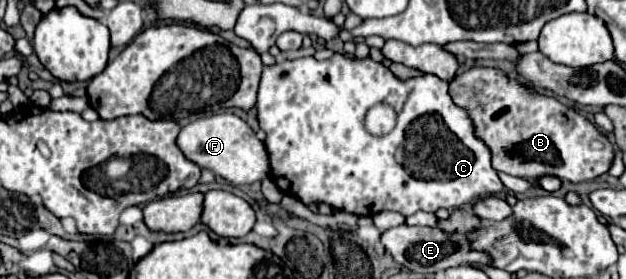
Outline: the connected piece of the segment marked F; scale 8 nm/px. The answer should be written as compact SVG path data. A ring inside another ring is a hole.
M230 111L221 114L201 114L189 122L177 137L177 147L183 155L203 169L213 171L217 177L227 179L233 185L249 185L269 177L269 155L265 145L255 137L251 127Z

